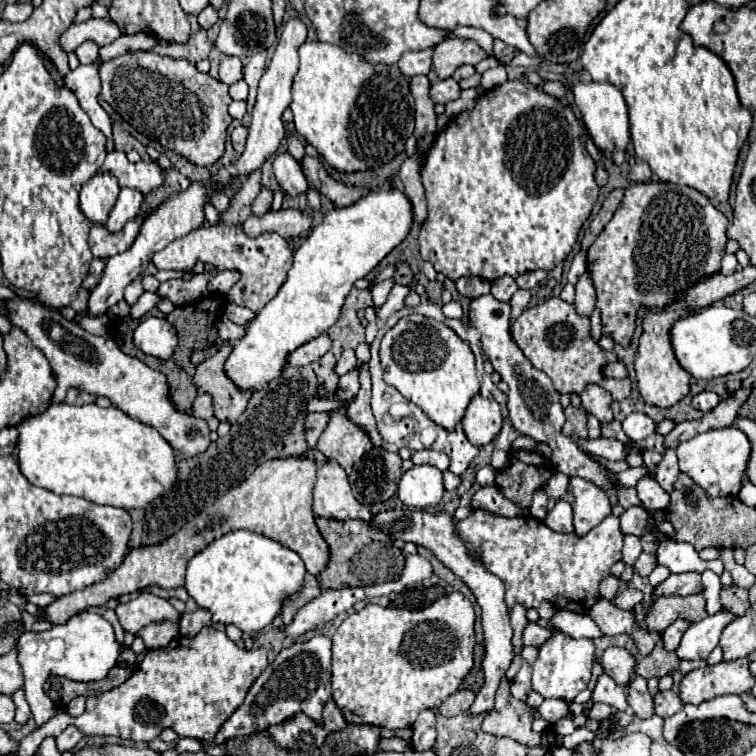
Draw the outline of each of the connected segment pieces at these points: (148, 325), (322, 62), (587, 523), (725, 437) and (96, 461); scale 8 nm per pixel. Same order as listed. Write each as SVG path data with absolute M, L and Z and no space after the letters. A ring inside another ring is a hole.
M147 318L137 326L133 342L143 354L167 360L177 346L177 334L175 328L165 320Z
M315 40L305 42L299 48L299 72L295 74L293 102L289 106L295 116L295 130L325 158L331 168L339 172L363 172L369 168L379 168L401 154L405 140L413 136L415 108L409 80L401 74L397 64L383 64L383 80L371 80L373 74L373 64L363 62L355 54L343 52L343 48L335 44L323 44Z
M569 478L569 492L575 496L573 516L575 516L575 534L585 536L591 528L595 528L603 518L611 514L609 496L595 488L595 484L579 478Z
M721 428L697 434L695 438L681 442L677 446L679 470L693 478L697 486L701 486L707 498L717 496L737 496L741 490L741 480L745 478L747 462L751 456L751 442L739 428Z
M51 404L39 416L31 416L17 426L19 430L19 466L23 476L41 488L55 494L81 496L89 502L115 508L143 508L155 498L163 496L177 482L177 462L173 446L151 426L129 418L115 406L101 408L97 404L71 406L71 404Z

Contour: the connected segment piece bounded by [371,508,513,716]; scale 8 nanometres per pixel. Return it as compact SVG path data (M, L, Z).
M391 508L391 510L379 510L371 518L371 526L379 528L383 534L391 536L393 540L401 538L403 542L413 542L417 546L425 546L431 550L449 570L453 570L455 576L459 576L475 594L481 610L483 610L483 634L485 634L485 658L483 658L483 674L485 674L485 684L477 692L475 702L469 708L471 716L485 714L493 708L493 698L499 688L501 678L505 676L505 670L509 668L513 660L513 646L511 646L511 636L513 628L509 622L509 610L503 604L503 582L487 572L483 564L475 564L471 556L467 556L467 548L463 548L463 542L459 536L455 536L455 520L447 514L429 514L425 510L405 510L405 508Z

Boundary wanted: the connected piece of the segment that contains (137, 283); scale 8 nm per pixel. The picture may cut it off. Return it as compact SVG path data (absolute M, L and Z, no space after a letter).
M137 278L137 280L133 280L133 282L125 288L125 302L127 302L129 306L133 306L141 294L143 294L143 286L141 286L141 278Z

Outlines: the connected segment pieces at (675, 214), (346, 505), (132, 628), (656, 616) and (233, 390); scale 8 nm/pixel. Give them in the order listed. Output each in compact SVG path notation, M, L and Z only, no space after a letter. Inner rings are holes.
M643 182L629 186L613 218L605 224L603 232L587 250L587 272L591 274L597 292L597 308L601 310L603 334L611 336L615 344L627 348L631 344L637 326L637 310L641 306L657 310L667 308L677 298L681 298L689 286L719 272L721 258L725 256L727 226L729 220L725 214L719 212L709 202L709 198L695 188L671 182Z
M327 462L317 470L313 488L313 512L331 520L369 520L371 512L359 504L351 492L345 470L337 462Z
M141 592L137 598L131 598L129 602L119 604L115 612L121 626L131 634L137 634L141 628L153 622L163 622L163 620L179 622L181 618L181 614L167 600L151 592Z
M703 594L691 596L661 596L647 612L647 626L651 632L665 632L669 624L683 618L687 622L699 622L707 616Z
M225 342L215 356L197 366L195 384L199 392L209 392L213 396L213 408L217 420L233 424L243 414L247 406L247 396L233 384L233 380L223 370L223 364L229 354L231 354L231 344Z

